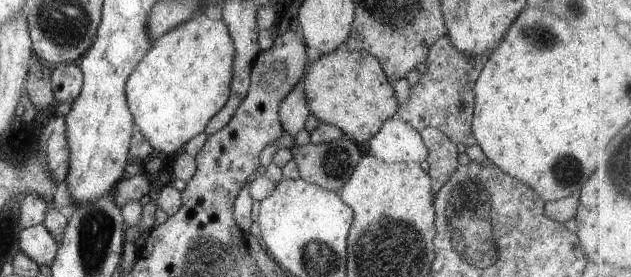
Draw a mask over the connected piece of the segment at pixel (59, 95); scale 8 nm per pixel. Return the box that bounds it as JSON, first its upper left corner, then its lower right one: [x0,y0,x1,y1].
[51,62,83,104]

